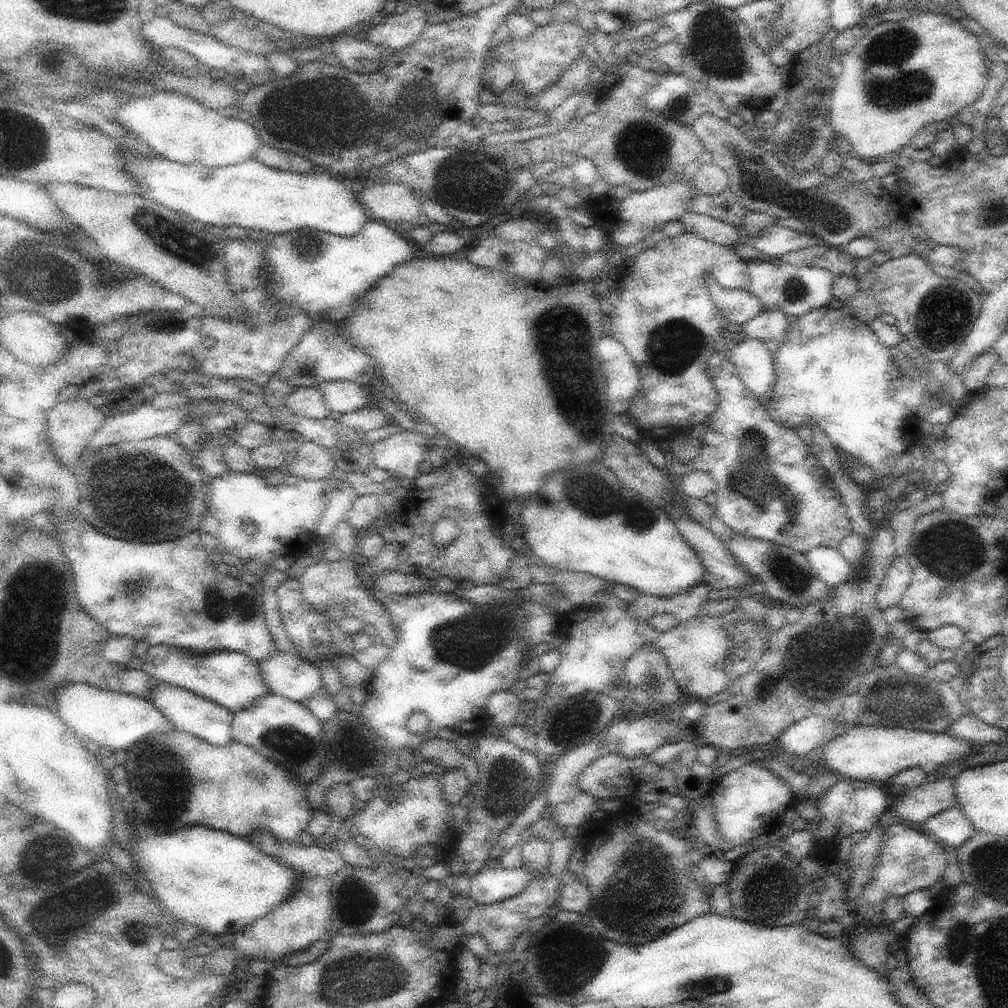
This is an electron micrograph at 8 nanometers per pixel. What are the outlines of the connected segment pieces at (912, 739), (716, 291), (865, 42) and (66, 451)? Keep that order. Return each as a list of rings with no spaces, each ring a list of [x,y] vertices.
[[[856,725],[848,732],[835,736],[818,754],[823,764],[836,775],[866,782],[886,782],[892,776],[912,767],[940,766],[950,760],[962,758],[970,752],[969,741],[963,741],[948,733],[931,733],[904,727],[884,725]]]
[[[711,281],[709,292],[714,304],[728,322],[736,323],[738,326],[746,324],[748,320],[764,312],[762,304],[750,291],[742,289],[728,291]]]
[[[942,13],[910,15],[910,18],[902,22],[882,21],[873,26],[869,34],[841,56],[842,72],[832,86],[829,110],[836,138],[846,138],[856,157],[874,162],[888,158],[910,145],[916,135],[932,123],[954,123],[958,112],[964,106],[974,104],[986,88],[988,59],[980,46],[978,37],[959,20]]]
[[[94,400],[58,401],[58,404],[48,412],[48,434],[50,434],[50,442],[54,446],[57,459],[64,463],[66,467],[78,462],[81,452],[87,447],[90,440],[94,438],[96,432],[104,426],[106,419],[104,412]]]

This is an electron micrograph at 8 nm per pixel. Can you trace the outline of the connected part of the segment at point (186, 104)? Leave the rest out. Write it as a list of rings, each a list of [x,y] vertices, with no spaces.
[[[157,89],[151,96],[135,97],[119,108],[117,120],[128,132],[143,140],[152,150],[168,160],[178,160],[182,163],[204,163],[211,167],[240,164],[257,156],[260,142],[257,130],[241,119],[227,118],[216,109],[211,109],[195,98],[183,95],[181,92]]]

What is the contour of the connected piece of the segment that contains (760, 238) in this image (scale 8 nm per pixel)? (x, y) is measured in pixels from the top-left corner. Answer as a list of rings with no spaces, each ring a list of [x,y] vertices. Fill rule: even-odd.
[[[778,221],[763,228],[756,236],[746,232],[744,227],[737,230],[739,238],[760,253],[768,255],[771,260],[781,258],[785,254],[811,247],[821,241],[808,233],[802,233],[790,228],[785,228]]]

